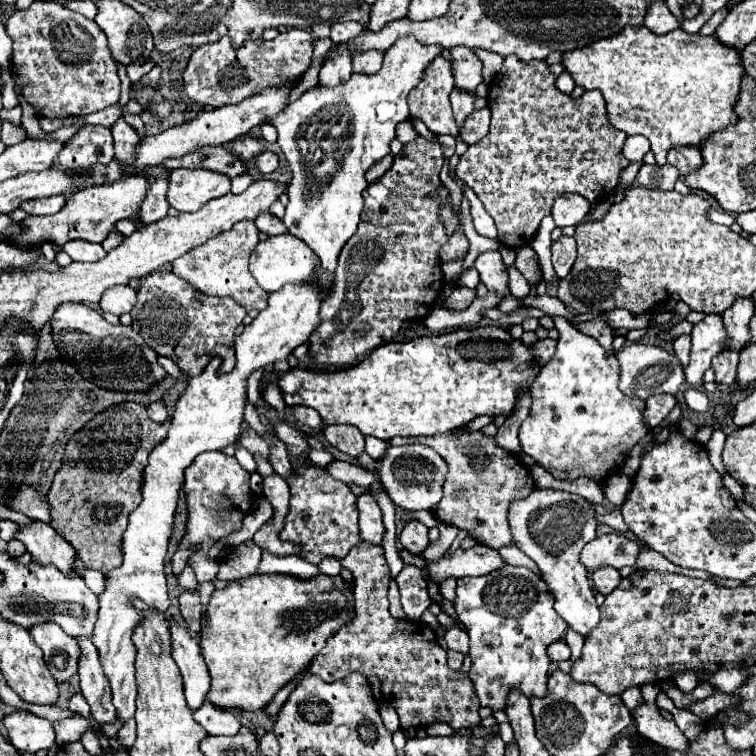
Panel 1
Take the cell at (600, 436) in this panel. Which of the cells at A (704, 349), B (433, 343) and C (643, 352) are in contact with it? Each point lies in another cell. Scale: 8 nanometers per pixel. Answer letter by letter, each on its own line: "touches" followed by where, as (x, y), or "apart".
A: apart
B: touches (534, 378)
C: touches (618, 382)

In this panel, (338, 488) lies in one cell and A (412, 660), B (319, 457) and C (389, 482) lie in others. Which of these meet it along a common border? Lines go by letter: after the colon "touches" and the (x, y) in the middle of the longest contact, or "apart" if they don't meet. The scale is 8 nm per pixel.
A: touches (352, 548)
B: touches (315, 464)
C: apart

